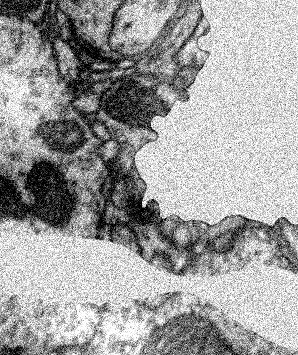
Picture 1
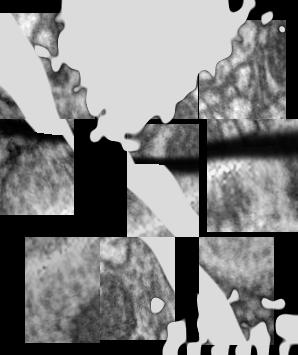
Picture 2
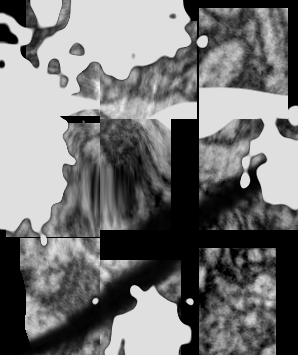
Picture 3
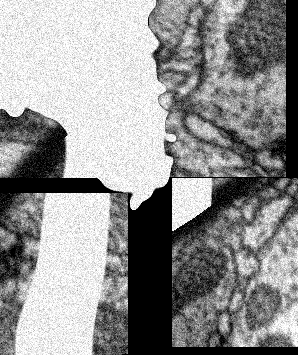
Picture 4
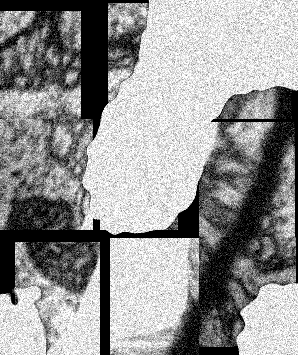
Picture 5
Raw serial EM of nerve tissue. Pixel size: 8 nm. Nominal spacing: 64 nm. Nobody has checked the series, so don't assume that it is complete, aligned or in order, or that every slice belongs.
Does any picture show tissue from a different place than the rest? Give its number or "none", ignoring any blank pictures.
none

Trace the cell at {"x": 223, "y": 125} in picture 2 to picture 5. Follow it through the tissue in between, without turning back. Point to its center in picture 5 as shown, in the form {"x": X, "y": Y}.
{"x": 61, "y": 136}

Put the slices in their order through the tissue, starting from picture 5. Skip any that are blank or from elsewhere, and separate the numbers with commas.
5, 3, 4, 1, 2

